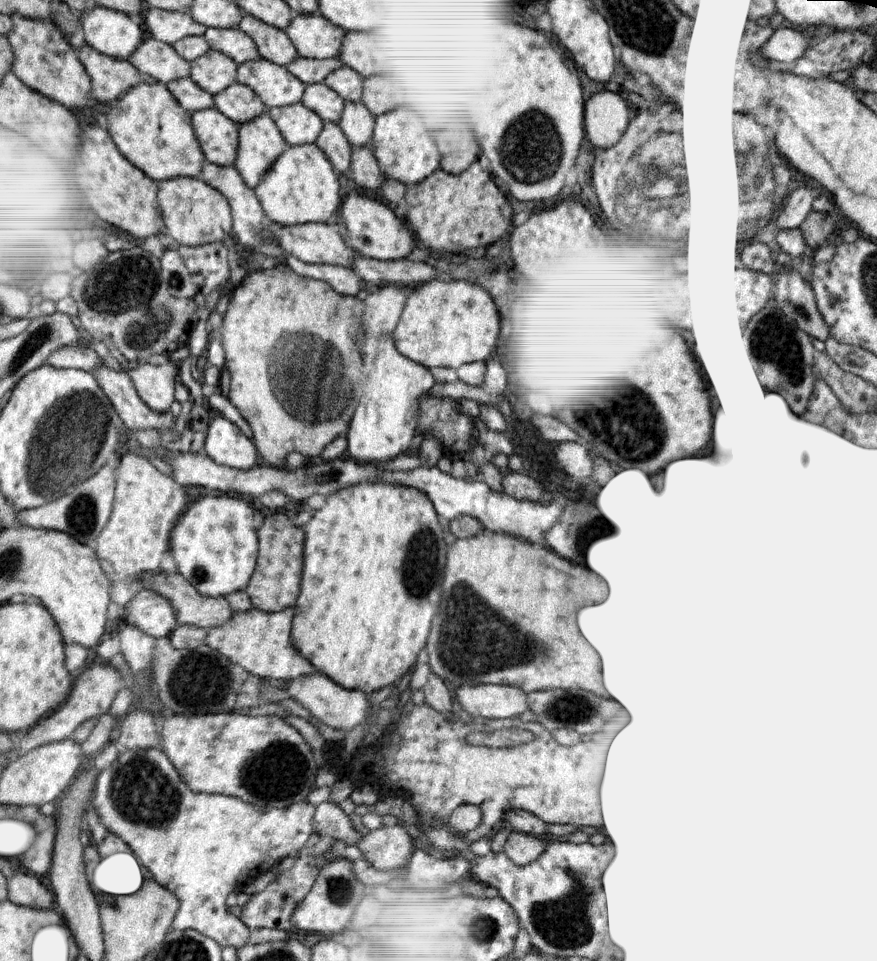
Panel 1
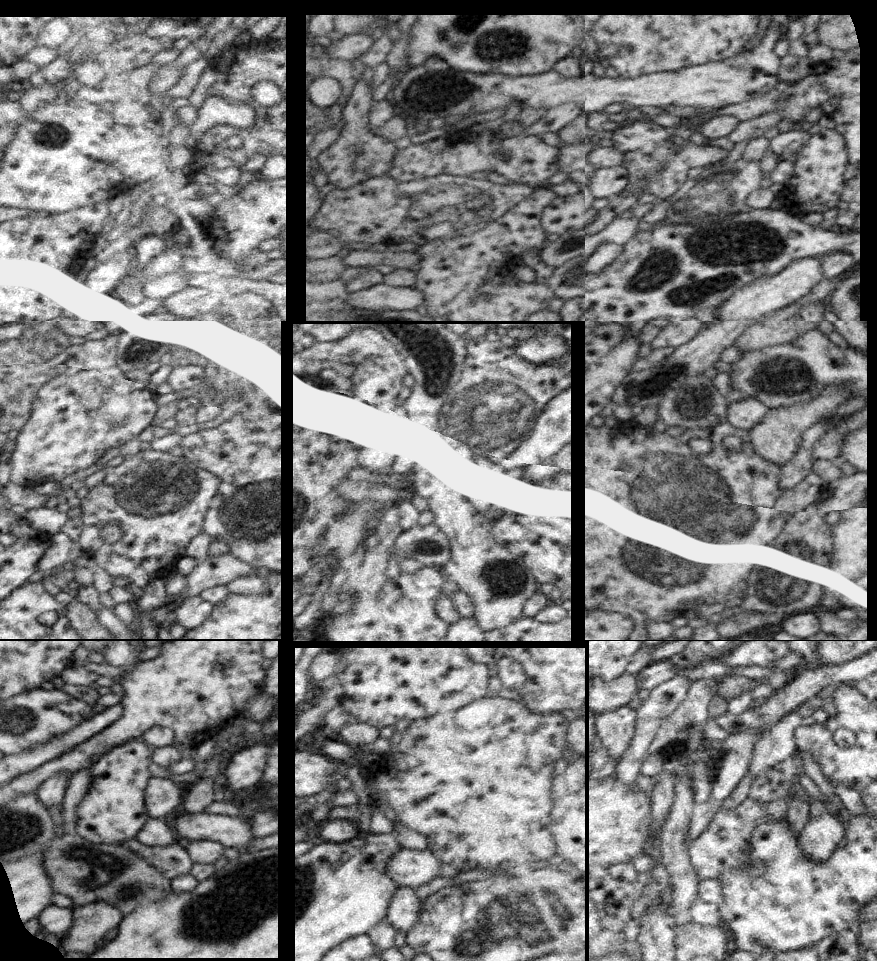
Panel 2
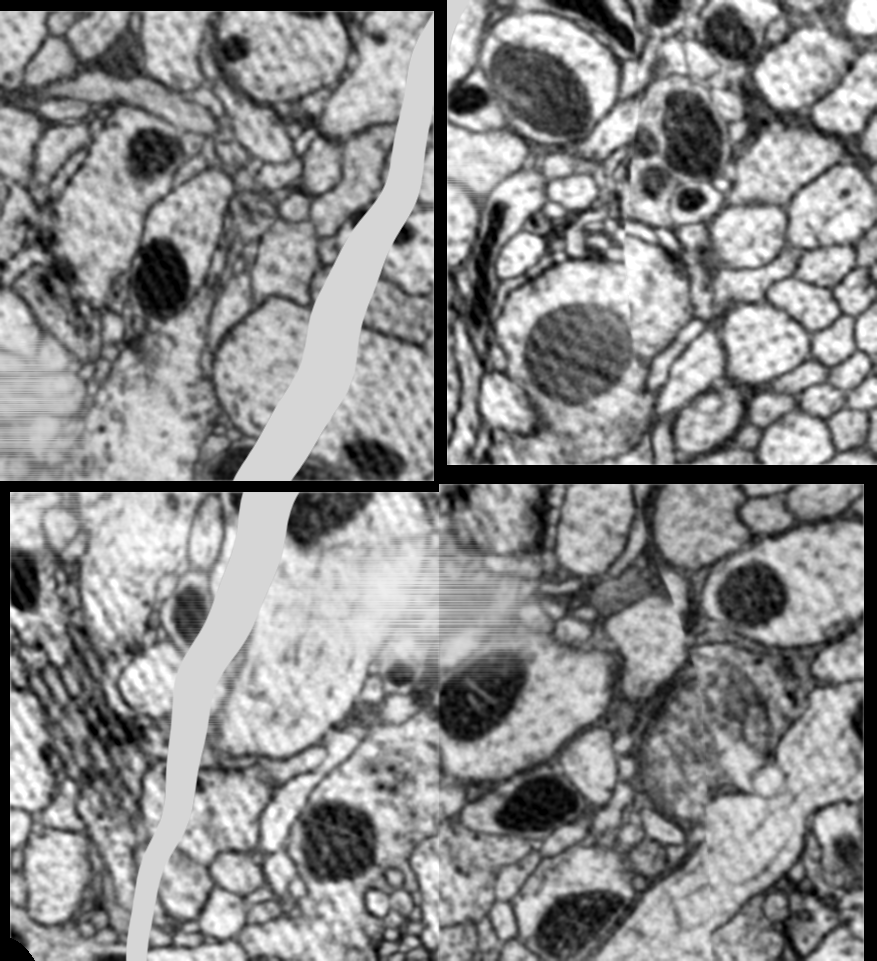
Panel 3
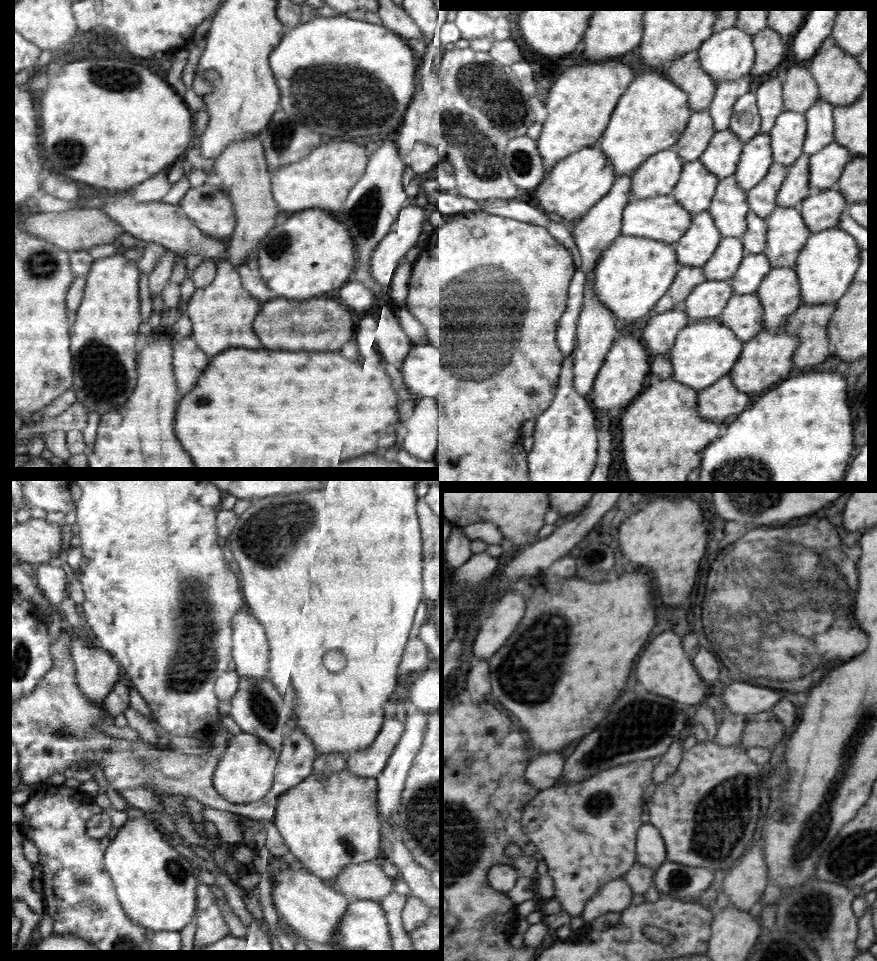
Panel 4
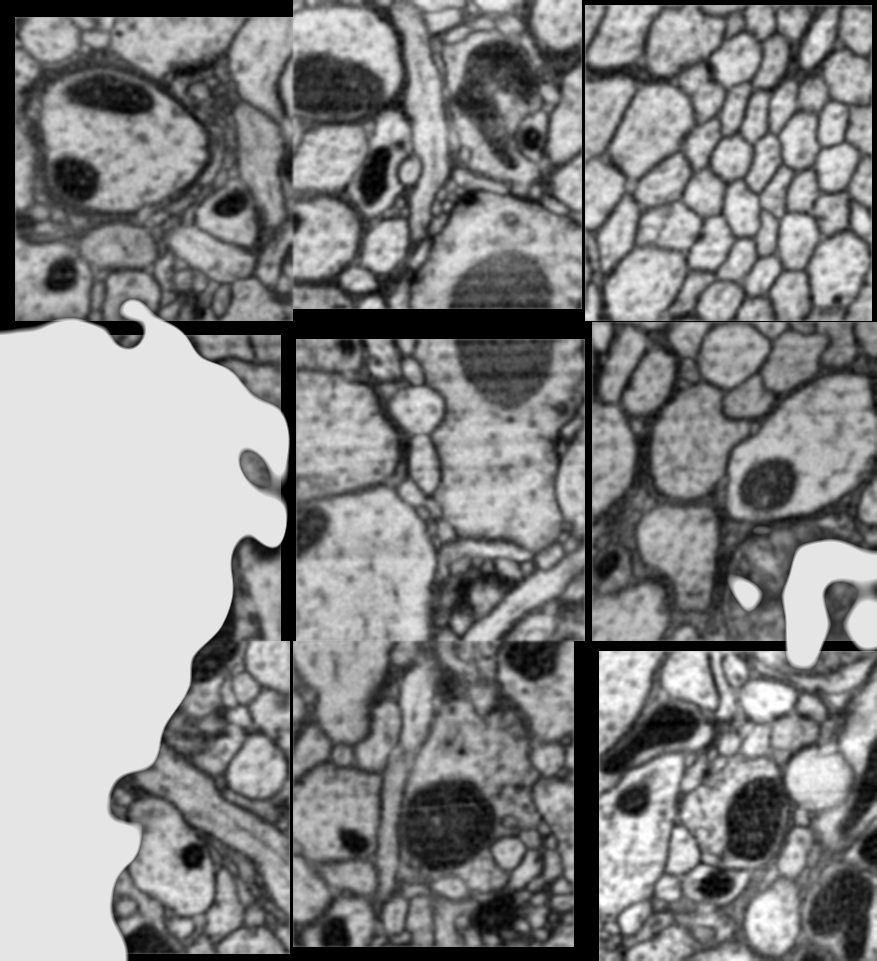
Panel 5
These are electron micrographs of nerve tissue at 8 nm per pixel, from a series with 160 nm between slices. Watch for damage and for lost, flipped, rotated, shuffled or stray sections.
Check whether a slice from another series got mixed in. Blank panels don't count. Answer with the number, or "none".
2

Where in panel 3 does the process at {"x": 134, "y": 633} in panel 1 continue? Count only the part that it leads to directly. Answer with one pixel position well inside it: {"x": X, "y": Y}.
{"x": 273, "y": 177}

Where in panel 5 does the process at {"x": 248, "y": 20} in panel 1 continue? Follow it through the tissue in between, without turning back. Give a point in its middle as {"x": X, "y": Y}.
{"x": 773, "y": 199}

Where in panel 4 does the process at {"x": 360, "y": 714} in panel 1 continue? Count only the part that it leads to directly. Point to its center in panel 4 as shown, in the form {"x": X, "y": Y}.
{"x": 189, "y": 362}

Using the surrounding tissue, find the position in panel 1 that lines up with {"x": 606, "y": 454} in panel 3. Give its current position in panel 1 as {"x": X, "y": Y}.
{"x": 401, "y": 338}

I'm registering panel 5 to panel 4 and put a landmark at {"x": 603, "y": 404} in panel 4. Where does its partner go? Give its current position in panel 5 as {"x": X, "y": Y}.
{"x": 636, "y": 396}

